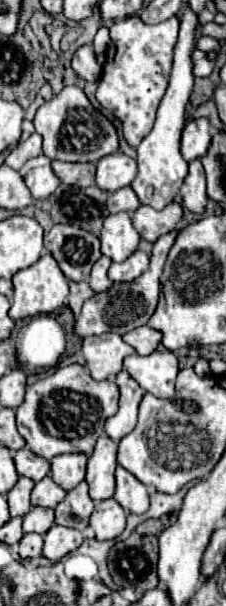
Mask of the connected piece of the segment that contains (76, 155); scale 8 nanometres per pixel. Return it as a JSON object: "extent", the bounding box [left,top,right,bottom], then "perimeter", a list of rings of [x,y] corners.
{"extent":[36,85,118,163],"perimeter":[[[76,85],[64,87],[36,111],[36,131],[44,137],[44,155],[48,159],[96,163],[104,155],[118,149],[116,129],[100,111],[92,107],[84,91]]]}

